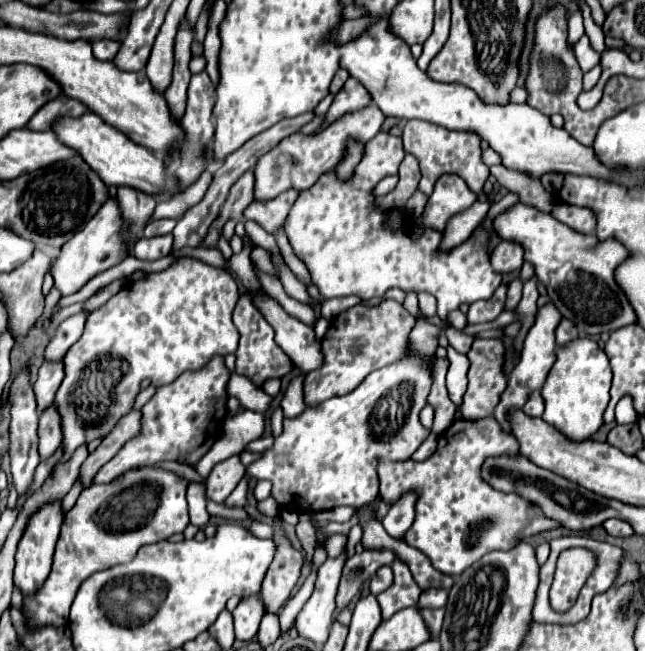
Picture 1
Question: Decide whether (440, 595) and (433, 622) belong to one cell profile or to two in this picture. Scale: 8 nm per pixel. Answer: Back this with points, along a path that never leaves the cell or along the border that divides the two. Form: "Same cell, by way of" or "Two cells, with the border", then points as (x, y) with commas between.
Two cells, with the border (420, 609), (426, 608), (430, 610), (444, 608)

